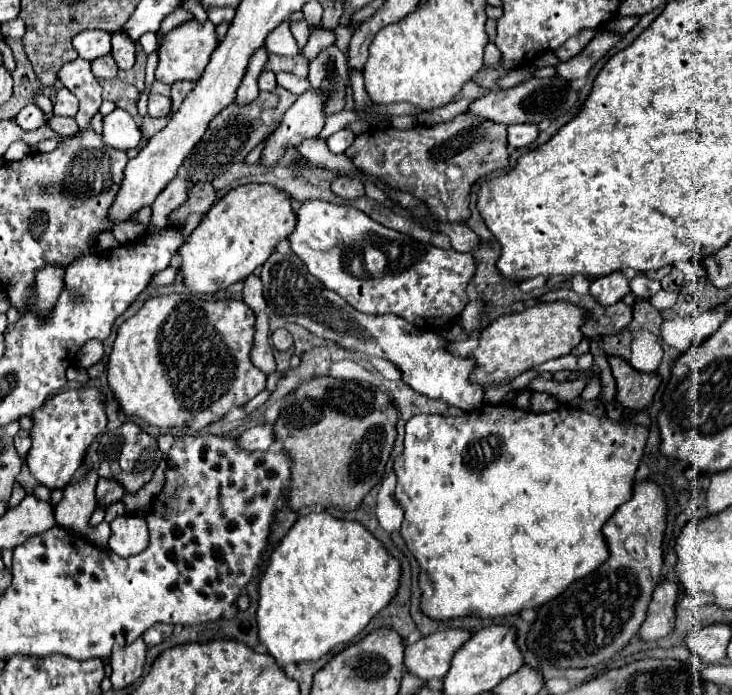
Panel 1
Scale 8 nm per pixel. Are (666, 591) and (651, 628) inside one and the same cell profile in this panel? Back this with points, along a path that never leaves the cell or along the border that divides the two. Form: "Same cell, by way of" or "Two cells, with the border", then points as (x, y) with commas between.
Same cell, by way of (665, 611)

